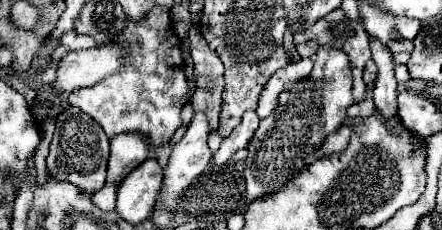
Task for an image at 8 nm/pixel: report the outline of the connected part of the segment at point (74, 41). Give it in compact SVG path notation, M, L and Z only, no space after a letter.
M75 30L67 32L67 34L61 38L61 44L65 44L69 50L79 50L79 48L93 48L93 46L95 46L93 38L89 38L89 36L81 36L81 34L77 34Z

